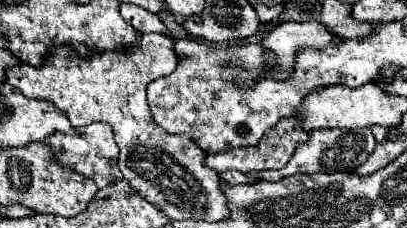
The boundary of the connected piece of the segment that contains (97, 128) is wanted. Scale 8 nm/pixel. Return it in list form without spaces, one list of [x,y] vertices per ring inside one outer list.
[[[91,123],[85,127],[75,129],[73,135],[65,135],[65,133],[53,133],[45,139],[45,143],[55,147],[55,159],[61,165],[73,167],[77,173],[89,177],[95,181],[95,185],[101,187],[109,187],[117,181],[121,181],[121,171],[117,169],[117,155],[119,155],[119,147],[113,139],[113,131],[107,123]]]

